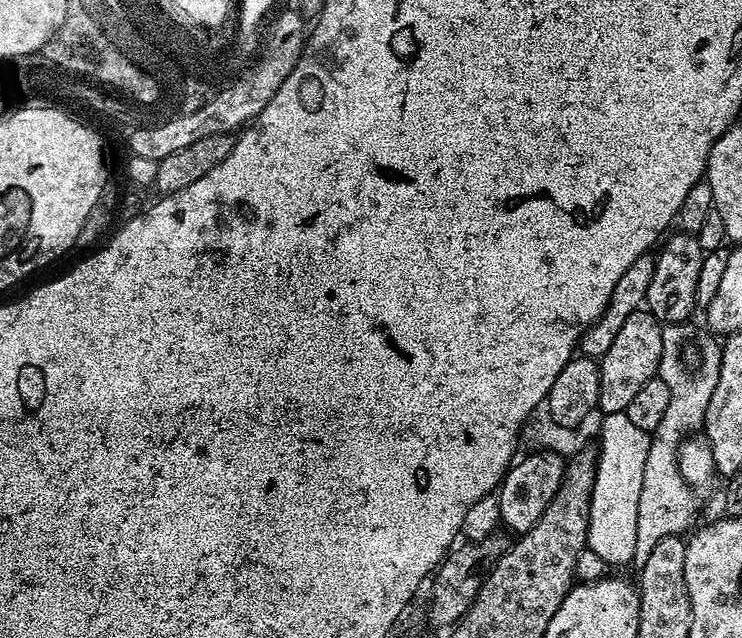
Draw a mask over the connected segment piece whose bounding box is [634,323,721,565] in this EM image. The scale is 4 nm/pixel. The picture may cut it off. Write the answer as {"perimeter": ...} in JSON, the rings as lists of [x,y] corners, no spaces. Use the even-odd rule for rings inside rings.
{"perimeter":[[[687,323],[662,326],[662,358],[658,378],[670,386],[670,406],[666,406],[662,422],[658,422],[650,434],[652,441],[646,454],[646,470],[642,470],[642,494],[638,497],[638,542],[634,550],[637,565],[650,558],[650,550],[654,550],[662,538],[687,533],[693,527],[692,519],[696,516],[697,493],[679,472],[678,447],[687,437],[703,429],[710,394],[714,394],[714,386],[718,386],[721,345],[717,341],[715,344],[711,335],[702,336],[692,356],[687,356],[680,345],[680,336],[687,334],[688,327]]]}

